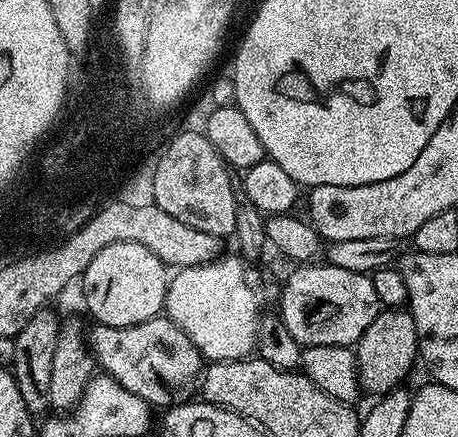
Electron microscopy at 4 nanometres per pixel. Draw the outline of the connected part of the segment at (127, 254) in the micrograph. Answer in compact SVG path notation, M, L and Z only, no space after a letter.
M115 242L91 258L91 266L83 273L84 280L85 304L96 323L135 326L162 315L170 277L167 266L147 246L139 246L139 242Z

